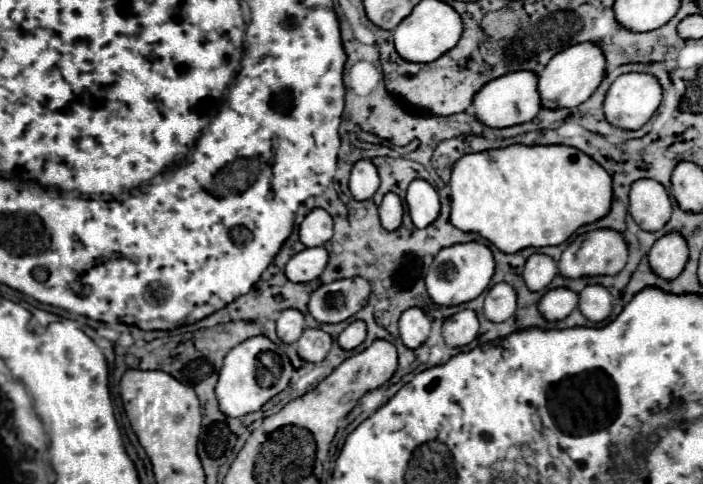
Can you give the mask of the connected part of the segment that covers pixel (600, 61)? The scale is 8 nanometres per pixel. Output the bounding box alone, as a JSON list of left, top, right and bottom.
[538,42,606,108]

